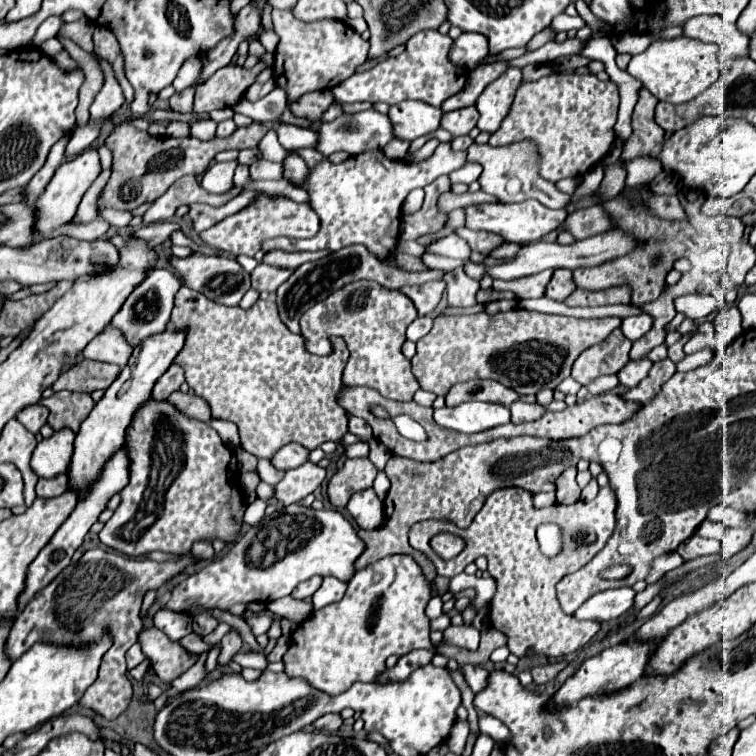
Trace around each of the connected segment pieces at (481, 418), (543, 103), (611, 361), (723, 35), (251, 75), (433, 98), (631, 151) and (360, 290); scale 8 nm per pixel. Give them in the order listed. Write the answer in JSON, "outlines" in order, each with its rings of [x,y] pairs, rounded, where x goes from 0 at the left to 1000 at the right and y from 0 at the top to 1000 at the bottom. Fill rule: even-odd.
{"outlines":[[[[618,530],[607,538],[575,541],[573,552],[583,565],[604,567],[607,573],[634,573],[657,562],[671,562],[676,557],[676,544],[671,536]]],[[[734,97],[710,107],[697,107],[687,115],[679,147],[663,168],[649,179],[649,192],[673,192],[692,181],[705,181],[713,189],[718,216],[716,231],[726,239],[745,234],[771,234],[787,216],[795,218],[813,187],[813,163],[819,147],[819,115],[811,107],[795,107],[790,99]]],[[[819,433],[798,454],[774,462],[761,478],[755,496],[769,509],[779,509],[795,496],[816,493],[832,478],[832,464],[835,464],[835,451],[824,443]]],[[[917,22],[914,28],[903,30],[906,46],[930,57],[943,57],[954,67],[962,67],[964,73],[972,70],[972,75],[988,75],[991,73],[991,49],[980,44],[972,33],[964,33],[962,28],[954,28],[954,22]]],[[[343,81],[337,89],[324,91],[316,86],[300,86],[284,94],[269,112],[258,118],[258,142],[261,149],[276,149],[282,144],[313,139],[324,120],[340,107],[340,99],[353,91],[351,81]]],[[[557,41],[538,54],[538,62],[530,73],[515,75],[499,83],[496,89],[491,89],[488,94],[470,97],[467,102],[456,104],[451,112],[443,112],[438,120],[443,131],[451,136],[507,134],[515,139],[525,139],[536,131],[554,131],[581,142],[589,131],[604,126],[618,110],[618,99],[607,99],[607,89],[594,81],[597,62],[599,62],[599,52],[594,46],[583,46],[581,41]]],[[[848,115],[845,134],[837,147],[837,179],[824,189],[821,210],[837,213],[843,208],[872,210],[880,173],[866,163],[869,128],[864,128],[853,115]]],[[[467,372],[438,388],[430,398],[422,398],[419,409],[401,414],[398,443],[406,448],[406,462],[417,470],[438,467],[435,448],[440,443],[456,448],[464,464],[454,491],[454,507],[459,512],[483,509],[499,515],[512,528],[546,530],[546,522],[557,509],[546,501],[544,478],[530,467],[530,456],[536,454],[536,435],[549,419],[552,409],[546,398],[528,382],[509,382],[493,372]]]]}

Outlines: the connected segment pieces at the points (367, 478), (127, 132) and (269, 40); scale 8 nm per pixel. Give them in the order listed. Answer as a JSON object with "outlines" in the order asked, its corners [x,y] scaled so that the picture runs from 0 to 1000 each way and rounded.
{"outlines":[[[[459,607],[454,618],[448,618],[448,623],[435,636],[433,652],[438,665],[454,673],[470,649],[478,649],[493,642],[496,628],[499,628],[499,620],[488,607]]],[[[160,163],[147,173],[147,179],[139,184],[142,197],[149,202],[149,221],[147,234],[142,245],[136,247],[128,276],[160,276],[160,279],[176,279],[189,269],[202,269],[210,263],[237,234],[242,231],[269,231],[282,213],[284,202],[308,197],[311,189],[329,189],[332,194],[340,194],[348,184],[348,163],[332,163],[329,168],[316,168],[303,187],[284,181],[282,187],[263,187],[258,181],[231,184],[231,181],[202,181],[192,173],[181,173],[176,165]]],[[[348,40],[343,44],[343,54],[353,69],[362,70],[369,57],[369,49],[361,40]]]]}

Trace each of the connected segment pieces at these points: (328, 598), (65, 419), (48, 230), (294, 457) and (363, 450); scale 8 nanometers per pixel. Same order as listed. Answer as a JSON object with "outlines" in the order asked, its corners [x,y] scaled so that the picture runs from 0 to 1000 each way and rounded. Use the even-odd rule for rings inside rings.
{"outlines":[[[[430,763],[425,776],[419,779],[419,784],[414,787],[414,800],[417,806],[425,806],[435,798],[451,795],[451,790],[459,782],[459,771],[456,769],[446,769],[446,763]]],[[[78,517],[70,520],[65,528],[54,528],[54,536],[60,536],[65,546],[65,562],[78,570],[83,565],[94,565],[99,573],[104,570],[107,557],[120,546],[126,538],[126,530],[115,520],[91,520],[91,517]]],[[[123,194],[104,202],[97,213],[83,216],[75,224],[75,229],[70,231],[70,237],[62,245],[62,250],[57,253],[57,258],[46,269],[46,295],[44,295],[46,313],[65,313],[70,308],[70,303],[78,303],[83,295],[91,295],[107,269],[110,255],[120,247],[120,242],[128,237],[131,229],[134,229],[131,205],[128,205],[128,197],[123,197]]],[[[382,586],[382,589],[372,591],[372,597],[358,607],[358,612],[361,612],[366,620],[382,623],[382,620],[390,620],[390,618],[401,615],[406,607],[409,607],[409,597],[406,597],[401,589]]],[[[467,586],[456,591],[459,604],[485,604],[488,602],[488,589],[485,586]]]]}

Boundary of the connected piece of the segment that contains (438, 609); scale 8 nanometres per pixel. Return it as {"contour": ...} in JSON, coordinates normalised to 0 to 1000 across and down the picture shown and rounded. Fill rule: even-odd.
{"contour":[[[578,787],[567,795],[563,806],[562,812],[566,815],[567,819],[575,819],[586,812],[586,799],[585,790]]]}

